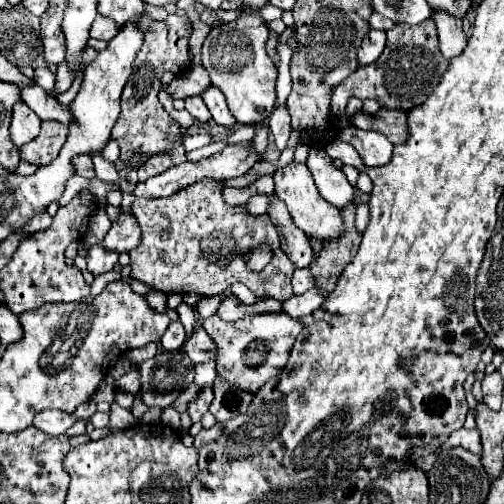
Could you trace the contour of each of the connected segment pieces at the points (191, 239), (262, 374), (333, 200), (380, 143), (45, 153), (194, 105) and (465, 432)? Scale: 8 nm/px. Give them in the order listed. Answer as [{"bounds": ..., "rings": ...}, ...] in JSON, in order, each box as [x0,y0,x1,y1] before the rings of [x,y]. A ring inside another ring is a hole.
[{"bounds":[130,179,296,301],"rings":[[[202,179],[166,199],[136,199],[132,205],[132,213],[142,227],[142,241],[134,251],[130,251],[132,277],[162,293],[182,293],[182,295],[198,293],[202,297],[210,297],[210,295],[224,293],[226,289],[230,289],[232,283],[240,281],[256,295],[256,299],[262,299],[262,297],[270,297],[276,301],[290,299],[292,297],[290,279],[296,267],[280,249],[280,237],[270,217],[268,215],[254,217],[246,211],[246,207],[228,205],[222,197],[222,189],[224,189],[222,181]],[[266,243],[272,249],[272,259],[266,265],[266,269],[262,269],[260,273],[254,273],[246,267],[246,253],[254,249],[256,245],[266,245]]]},{"bounds":[204,313,302,393],"rings":[[[266,313],[250,315],[234,323],[222,321],[218,315],[208,317],[204,323],[206,333],[218,347],[218,375],[232,387],[248,393],[258,393],[258,389],[272,377],[276,377],[288,363],[296,335],[302,331],[302,323],[290,319],[286,313]]]},{"bounds":[308,147,354,211],"rings":[[[318,147],[318,151],[310,149],[308,169],[316,181],[322,199],[326,199],[330,205],[342,211],[350,203],[354,203],[354,187],[348,183],[346,175],[334,167],[330,155],[322,147]]]},{"bounds":[338,127,394,167],"rings":[[[344,127],[338,139],[350,143],[358,151],[366,167],[386,165],[392,159],[394,145],[378,131],[362,131],[358,127]]]},{"bounds":[18,121,68,167],"rings":[[[44,121],[40,135],[18,149],[20,161],[34,163],[38,167],[48,165],[52,159],[58,157],[58,151],[66,143],[66,137],[68,137],[66,125],[56,123],[56,121]]]},{"bounds":[186,97,212,123],"rings":[[[190,97],[190,99],[186,99],[186,111],[188,111],[194,119],[198,119],[198,121],[202,121],[202,123],[208,123],[208,121],[212,119],[208,107],[204,105],[204,101],[202,101],[200,97]]]},{"bounds":[442,429,482,455],"rings":[[[458,429],[458,431],[454,431],[454,435],[450,435],[448,441],[442,445],[442,449],[450,449],[450,447],[464,447],[470,453],[476,453],[476,455],[480,455],[480,451],[482,451],[476,429]]]}]

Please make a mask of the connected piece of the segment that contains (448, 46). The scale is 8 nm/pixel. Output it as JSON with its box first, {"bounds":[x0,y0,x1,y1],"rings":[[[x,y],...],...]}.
{"bounds":[432,11,466,59],"rings":[[[442,11],[432,15],[438,29],[440,51],[446,59],[462,55],[466,47],[466,33],[462,31],[462,19],[454,19],[450,15],[442,15]]]}

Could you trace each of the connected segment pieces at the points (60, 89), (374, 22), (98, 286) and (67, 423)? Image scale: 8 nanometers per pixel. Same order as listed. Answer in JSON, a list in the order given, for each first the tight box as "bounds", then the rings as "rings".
[{"bounds":[48,61,72,97],"rings":[[[64,61],[62,67],[58,67],[58,73],[56,73],[56,87],[54,87],[52,91],[48,91],[48,95],[50,95],[50,97],[56,97],[56,95],[68,91],[70,85],[72,85],[72,73],[70,73],[66,61]]]},{"bounds":[370,13,396,31],"rings":[[[372,13],[372,15],[370,15],[370,27],[372,27],[372,29],[384,29],[384,31],[388,31],[388,29],[394,27],[394,25],[396,25],[394,19],[386,19],[386,17],[378,15],[378,13]]]},{"bounds":[90,271,121,296],"rings":[[[109,271],[99,275],[98,277],[95,277],[93,283],[90,285],[91,295],[97,296],[104,290],[108,283],[120,280],[121,277],[121,273],[118,271]]]},{"bounds":[34,409,76,435],"rings":[[[46,409],[34,417],[34,427],[48,435],[64,435],[66,429],[72,427],[76,421],[74,414],[64,413],[58,409]]]}]

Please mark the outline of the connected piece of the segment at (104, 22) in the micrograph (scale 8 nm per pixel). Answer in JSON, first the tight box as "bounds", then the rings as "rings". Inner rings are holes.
{"bounds":[90,15,118,41],"rings":[[[102,15],[96,17],[96,21],[94,21],[92,29],[90,29],[90,35],[94,39],[104,39],[104,41],[110,41],[112,37],[116,37],[116,33],[118,33],[116,23],[112,19],[102,19]]]}

